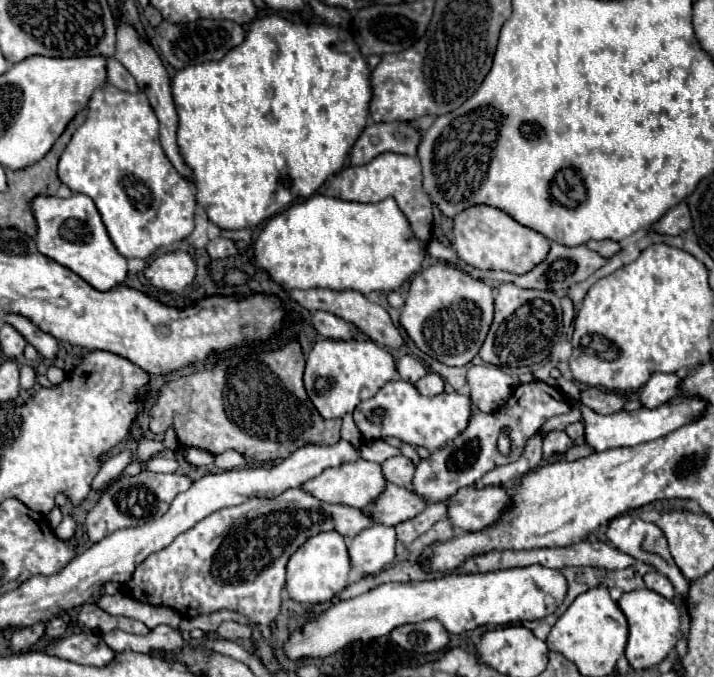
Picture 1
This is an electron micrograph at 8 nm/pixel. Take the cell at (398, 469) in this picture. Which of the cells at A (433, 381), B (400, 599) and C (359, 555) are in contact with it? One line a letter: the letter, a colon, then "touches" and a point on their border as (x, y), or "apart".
A: apart
B: apart
C: apart

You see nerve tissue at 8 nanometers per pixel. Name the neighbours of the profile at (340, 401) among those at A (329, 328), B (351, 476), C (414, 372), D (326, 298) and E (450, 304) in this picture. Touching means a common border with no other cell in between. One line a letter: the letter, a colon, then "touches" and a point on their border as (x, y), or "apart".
A: touches (337, 339)
B: apart
C: touches (396, 368)
D: touches (374, 341)
E: apart

